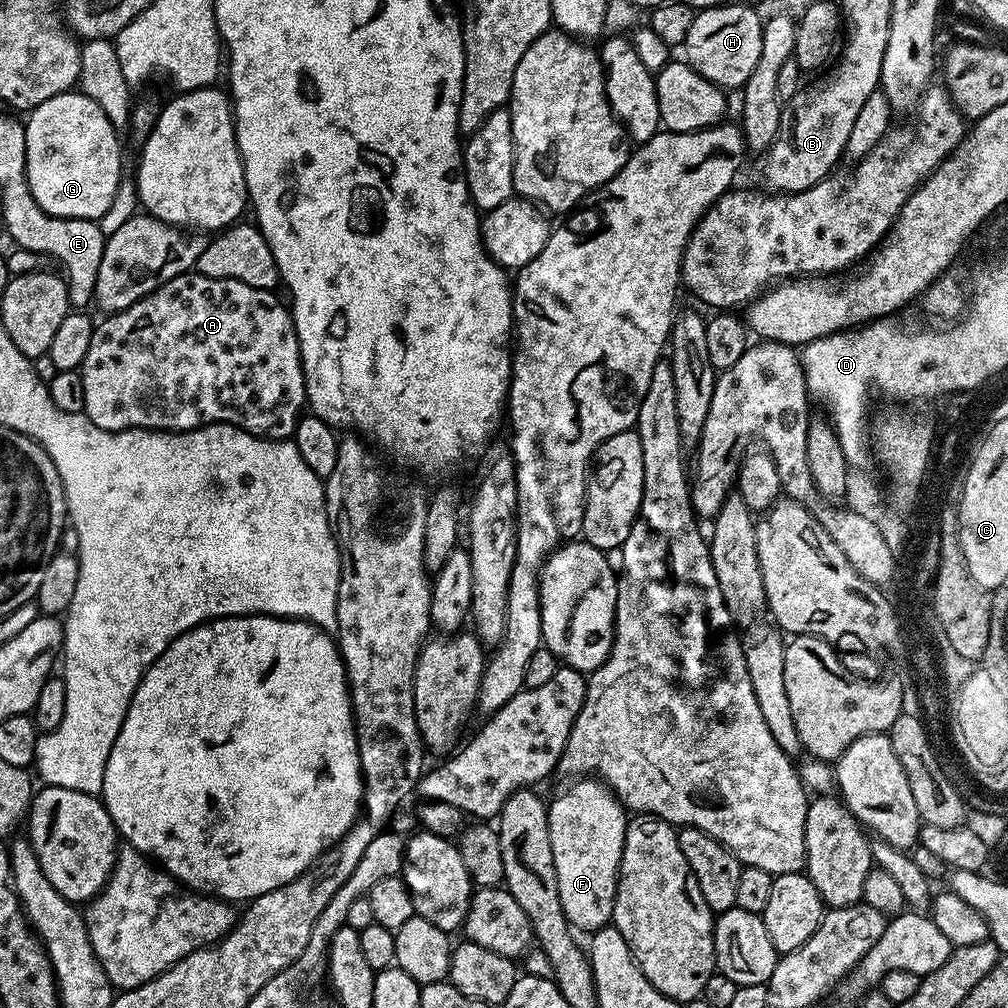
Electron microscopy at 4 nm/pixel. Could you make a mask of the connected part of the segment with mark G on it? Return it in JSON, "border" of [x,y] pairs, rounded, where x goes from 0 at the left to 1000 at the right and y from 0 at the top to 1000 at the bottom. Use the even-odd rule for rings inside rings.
{"border":[[[72,89],[70,91],[63,91],[54,97],[46,97],[46,101],[42,101],[37,107],[33,107],[27,112],[25,127],[26,139],[26,161],[25,173],[28,175],[29,188],[32,189],[34,196],[37,198],[38,204],[52,214],[61,214],[69,217],[89,217],[96,219],[109,207],[109,202],[113,200],[114,190],[118,187],[121,176],[119,169],[119,139],[117,130],[110,123],[109,118],[102,112],[101,106],[97,102],[91,100],[83,91]]]}

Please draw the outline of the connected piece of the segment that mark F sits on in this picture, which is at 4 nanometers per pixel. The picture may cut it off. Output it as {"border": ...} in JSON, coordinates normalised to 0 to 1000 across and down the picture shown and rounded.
{"border":[[[571,772],[564,778],[567,779],[544,798],[550,863],[554,867],[554,891],[558,891],[558,903],[564,918],[586,927],[607,912],[611,871],[625,810],[611,787],[598,774]]]}

